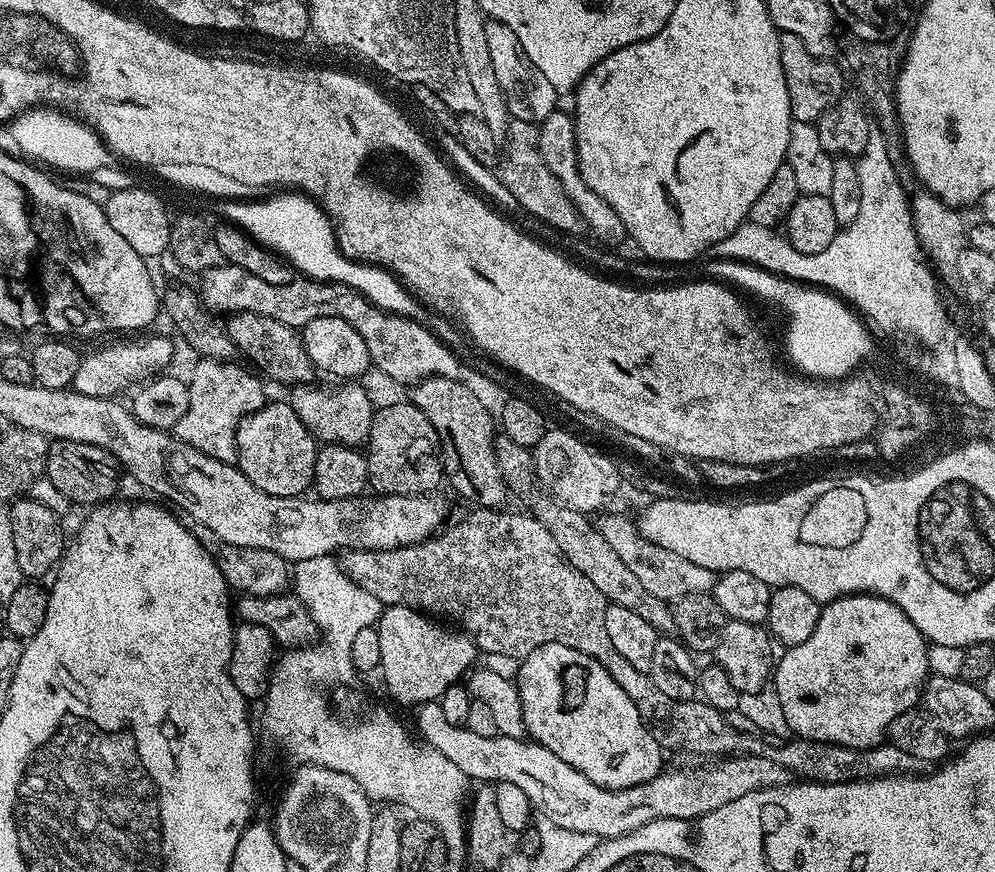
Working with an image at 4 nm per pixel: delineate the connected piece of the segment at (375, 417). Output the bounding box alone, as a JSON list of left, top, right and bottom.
[366,399,445,496]

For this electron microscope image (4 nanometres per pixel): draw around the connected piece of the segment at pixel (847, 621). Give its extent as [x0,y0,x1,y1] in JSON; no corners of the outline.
[774,594,930,748]

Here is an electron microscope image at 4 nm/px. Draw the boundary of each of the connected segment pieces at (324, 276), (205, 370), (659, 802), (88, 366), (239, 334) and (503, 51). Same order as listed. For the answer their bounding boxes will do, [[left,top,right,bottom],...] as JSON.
[[219,190,418,319],[172,358,265,464],[415,702,793,838],[71,336,176,398],[226,312,314,386],[486,20,558,126]]

